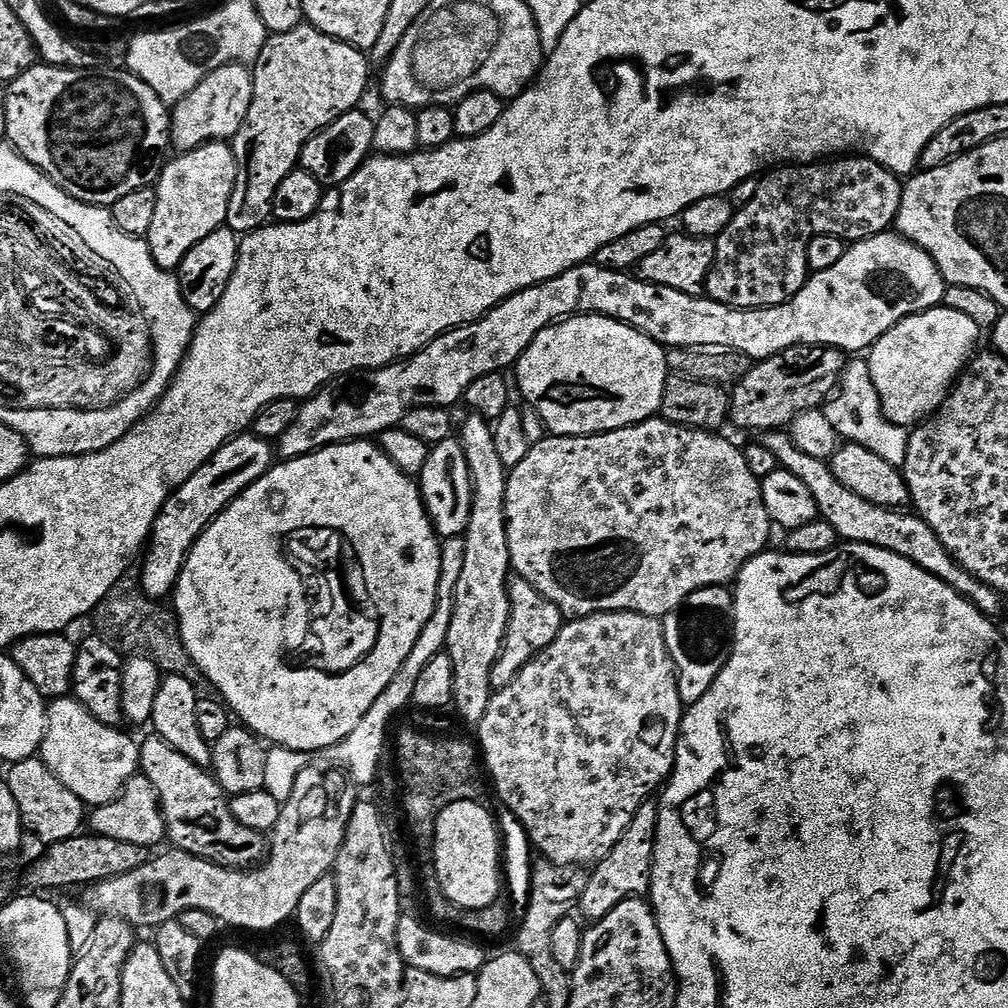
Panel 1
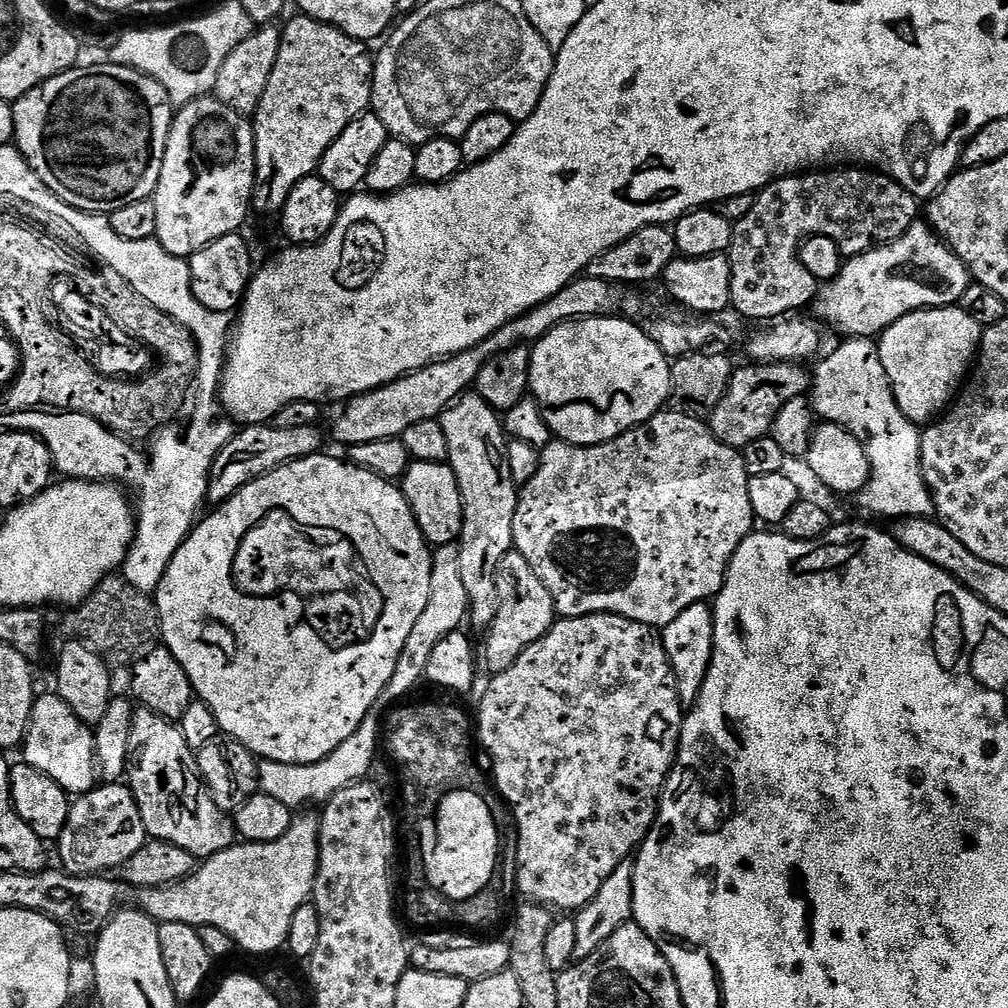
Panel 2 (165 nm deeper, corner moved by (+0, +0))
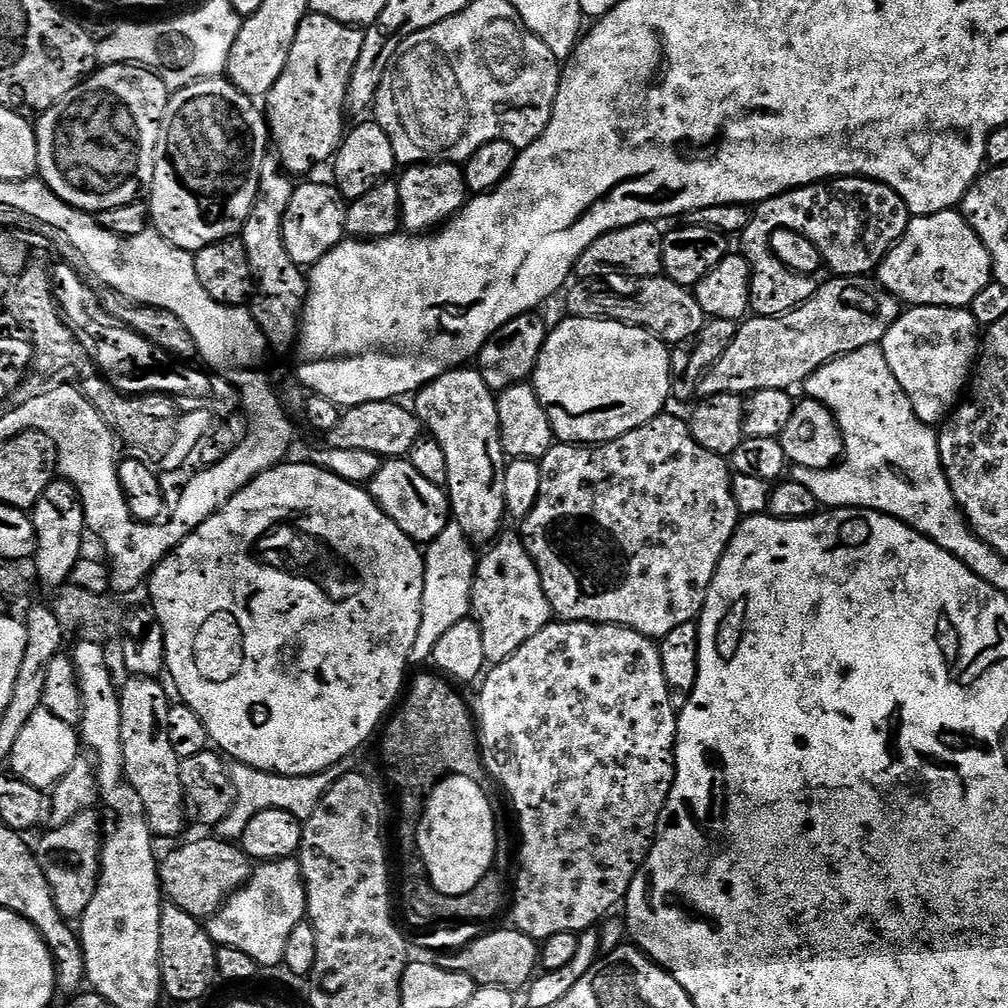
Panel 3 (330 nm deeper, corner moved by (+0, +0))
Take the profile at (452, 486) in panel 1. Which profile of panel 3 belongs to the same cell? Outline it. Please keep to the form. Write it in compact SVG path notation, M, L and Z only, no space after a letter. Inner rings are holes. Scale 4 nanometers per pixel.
M388 458L381 463L378 474L374 474L370 491L377 506L380 507L409 538L417 545L427 546L446 530L450 522L450 505L448 493L441 485L422 478L418 470L407 458Z

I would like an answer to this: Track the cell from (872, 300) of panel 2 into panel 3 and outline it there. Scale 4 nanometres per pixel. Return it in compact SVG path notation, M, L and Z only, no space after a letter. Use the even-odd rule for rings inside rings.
M949 210L929 216L912 216L899 242L888 251L888 257L878 269L880 285L908 306L938 306L939 308L968 308L988 284L993 283L990 250L982 246L982 238L966 222L964 213Z

